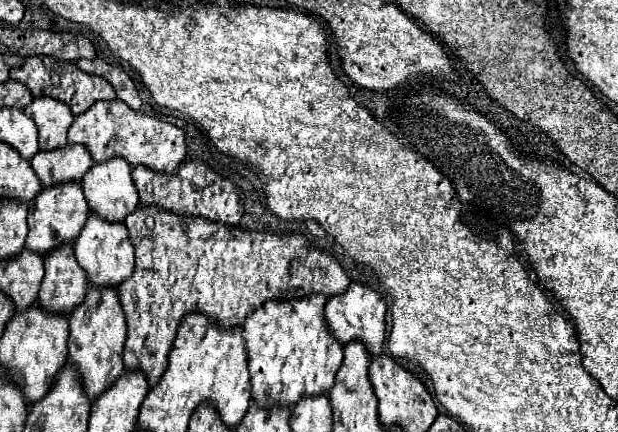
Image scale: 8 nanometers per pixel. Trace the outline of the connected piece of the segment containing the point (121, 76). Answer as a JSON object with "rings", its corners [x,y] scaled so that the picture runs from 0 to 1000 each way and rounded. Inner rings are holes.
{"rings":[[[126,137],[123,150],[133,164],[142,164],[146,174],[162,174],[172,188],[178,188],[191,229],[197,229],[214,252],[227,252],[230,234],[223,225],[223,206],[220,206],[220,197],[214,192],[214,183],[207,178],[207,169],[201,160],[194,160],[188,150],[178,150],[165,137],[149,137],[149,141],[146,137]]]}

